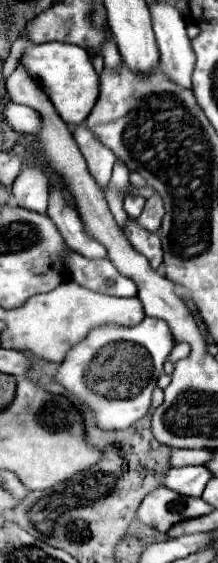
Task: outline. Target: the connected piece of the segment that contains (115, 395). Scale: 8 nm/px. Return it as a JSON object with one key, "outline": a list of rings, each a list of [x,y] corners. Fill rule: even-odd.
{"outline":[[[144,318],[132,328],[102,324],[68,350],[54,380],[90,408],[100,430],[130,428],[150,412],[152,390],[162,374],[162,364],[168,358],[172,344],[174,336],[168,324],[156,318]]]}

